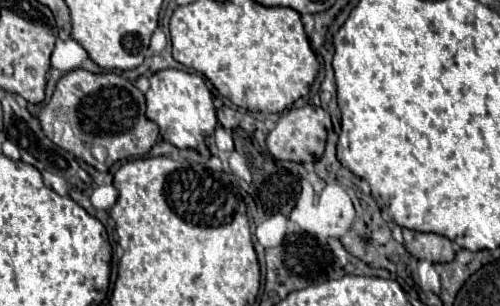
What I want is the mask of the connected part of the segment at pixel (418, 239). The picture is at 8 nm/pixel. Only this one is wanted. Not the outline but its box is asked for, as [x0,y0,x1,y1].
[404,228,454,262]

